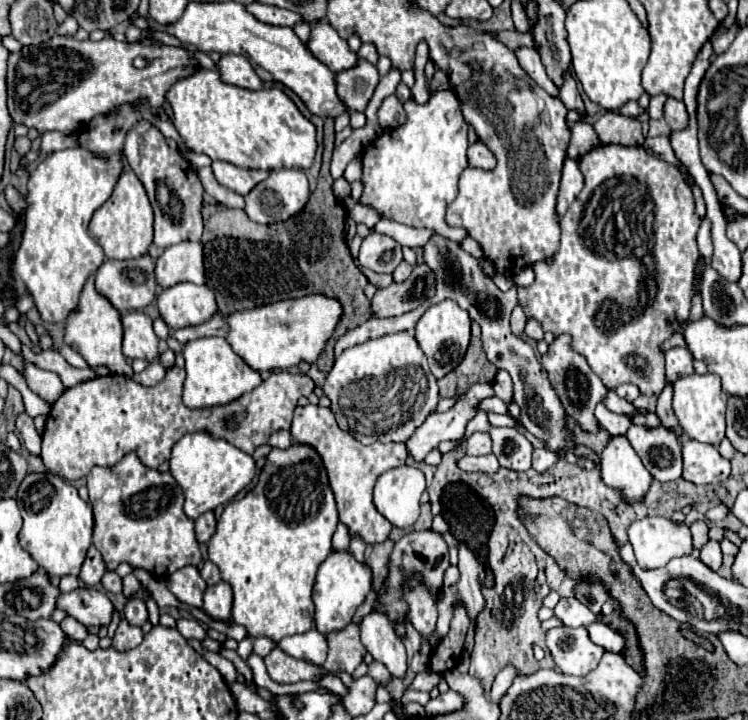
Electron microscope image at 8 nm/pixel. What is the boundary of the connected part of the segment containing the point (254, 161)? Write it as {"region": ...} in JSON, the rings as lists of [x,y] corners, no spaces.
{"region":[[[201,70],[181,82],[175,82],[167,92],[167,102],[173,110],[173,124],[183,142],[197,154],[207,154],[211,160],[225,160],[239,168],[281,170],[281,168],[309,168],[317,150],[315,126],[303,118],[297,106],[279,88],[245,90],[233,84],[225,84],[219,72]]]}

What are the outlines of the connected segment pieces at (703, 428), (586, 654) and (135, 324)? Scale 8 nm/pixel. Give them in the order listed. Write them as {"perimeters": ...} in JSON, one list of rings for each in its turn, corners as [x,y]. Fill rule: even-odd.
{"perimeters":[[[[691,374],[685,378],[679,378],[673,384],[673,410],[677,414],[677,420],[683,428],[683,432],[697,440],[697,442],[707,442],[713,446],[719,446],[721,440],[725,438],[725,404],[727,404],[727,394],[721,388],[721,380],[715,374]]],[[[553,628],[547,632],[547,646],[563,674],[585,676],[601,660],[603,648],[593,644],[585,628]]],[[[129,312],[121,318],[123,322],[123,354],[127,358],[139,358],[155,362],[159,358],[157,342],[153,332],[153,320],[143,312]]]]}

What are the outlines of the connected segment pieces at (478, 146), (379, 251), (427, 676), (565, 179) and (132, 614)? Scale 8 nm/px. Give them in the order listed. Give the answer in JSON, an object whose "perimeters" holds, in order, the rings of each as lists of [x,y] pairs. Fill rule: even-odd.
{"perimeters":[[[[475,142],[473,146],[469,146],[469,164],[471,164],[471,168],[493,170],[497,160],[495,160],[493,152],[483,142]]],[[[371,232],[361,244],[357,260],[361,266],[365,266],[373,272],[391,274],[403,260],[401,244],[395,242],[391,236]]],[[[421,672],[415,676],[415,680],[411,682],[409,688],[415,688],[415,690],[423,690],[423,692],[429,692],[431,688],[435,688],[439,682],[439,676],[433,674],[433,672]]],[[[573,158],[565,160],[563,166],[563,176],[561,176],[561,190],[557,196],[557,214],[563,216],[569,204],[579,196],[583,190],[583,174],[579,170],[579,162]]],[[[129,600],[129,604],[125,606],[125,618],[127,618],[129,626],[143,626],[147,622],[145,602],[141,602],[141,600]]]]}

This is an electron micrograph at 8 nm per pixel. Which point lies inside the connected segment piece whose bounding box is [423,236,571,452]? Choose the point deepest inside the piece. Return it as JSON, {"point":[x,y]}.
{"point":[459,277]}

